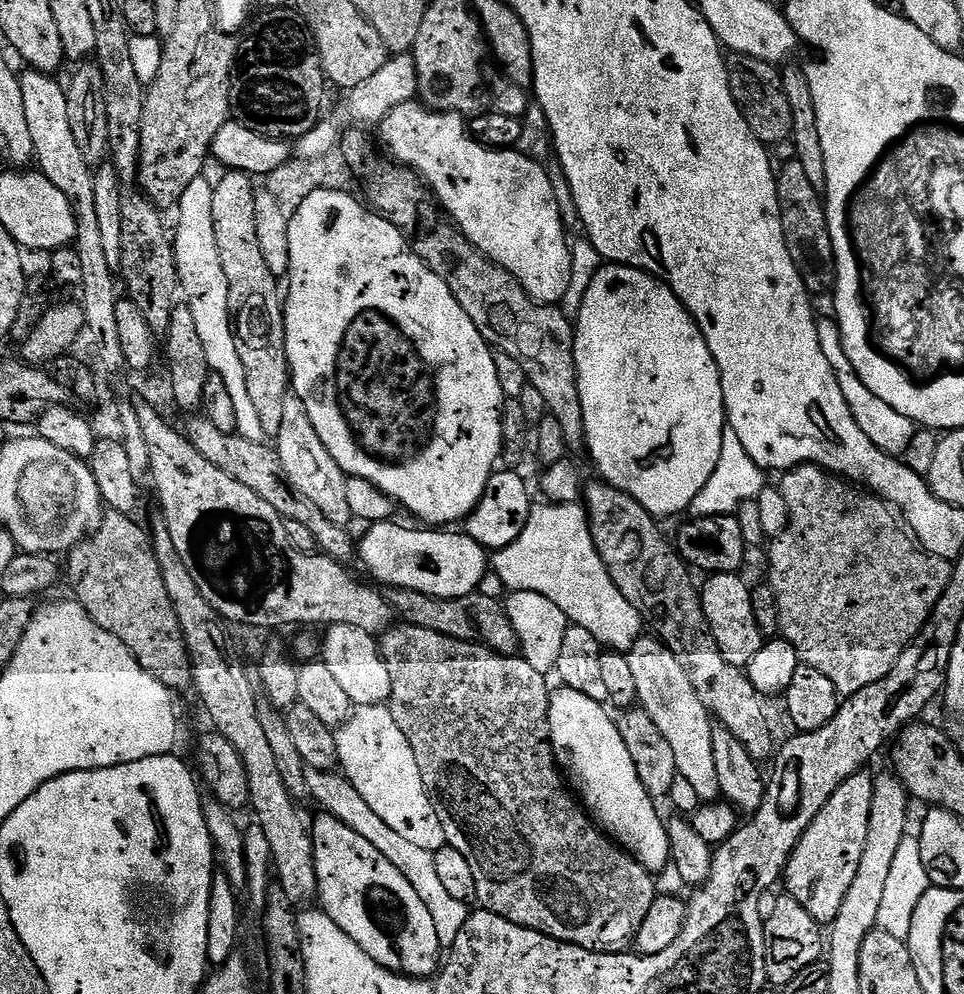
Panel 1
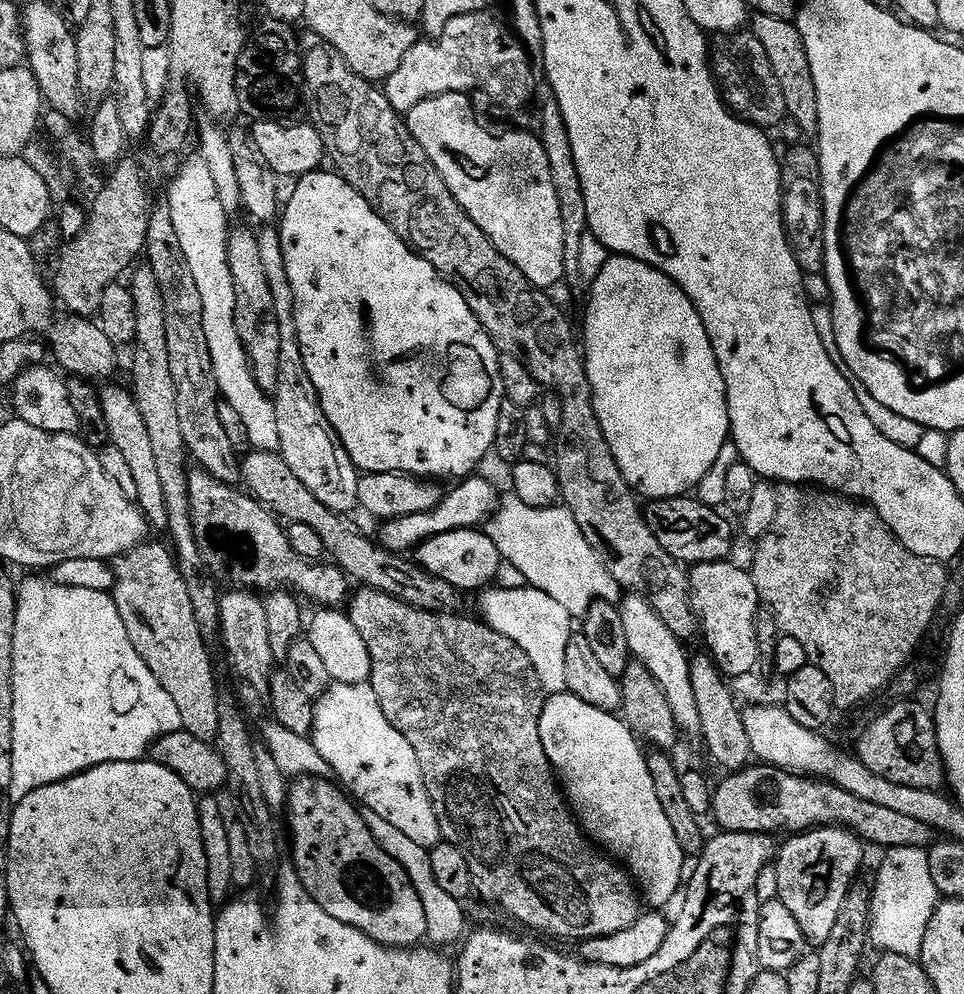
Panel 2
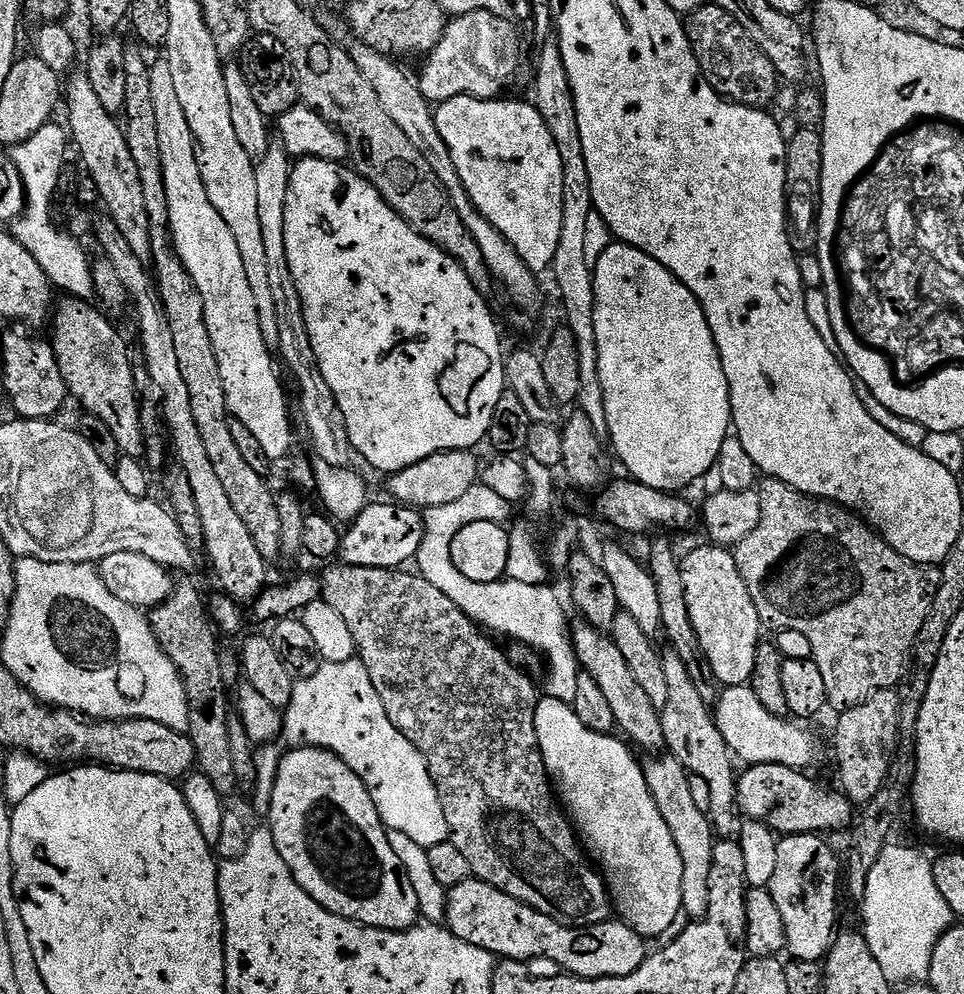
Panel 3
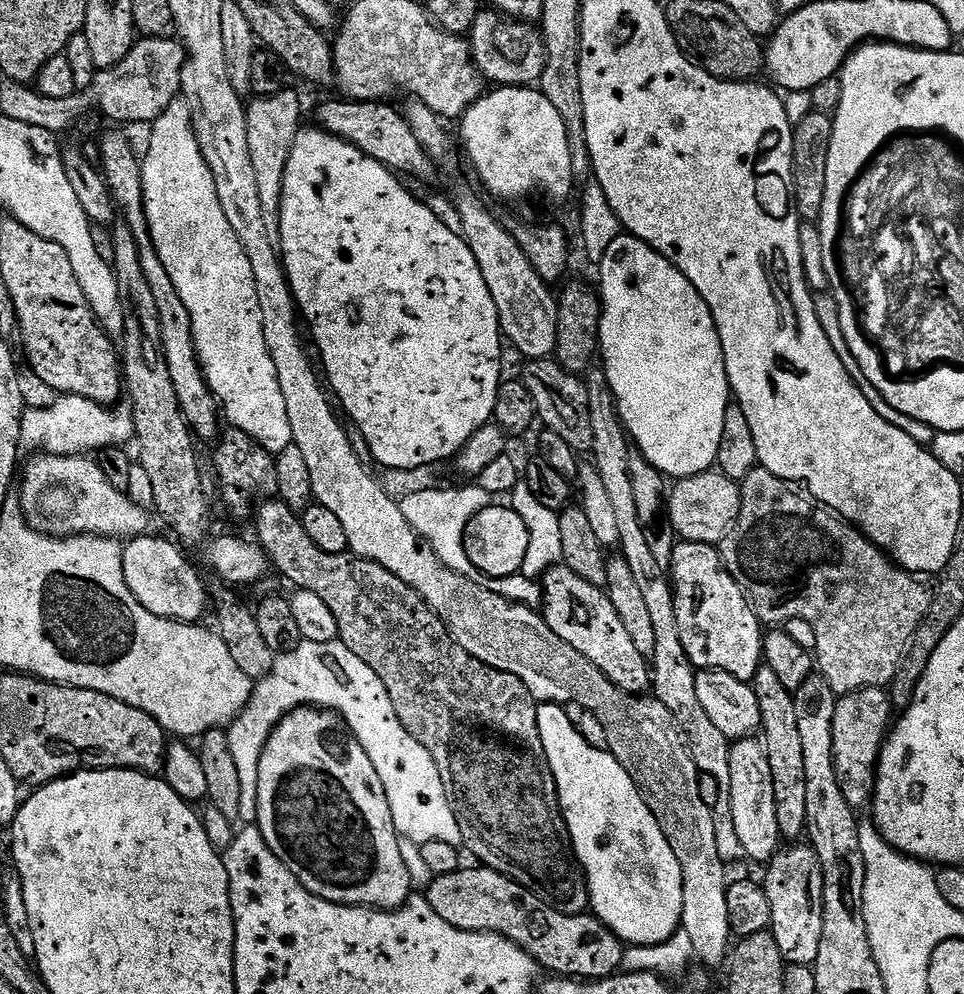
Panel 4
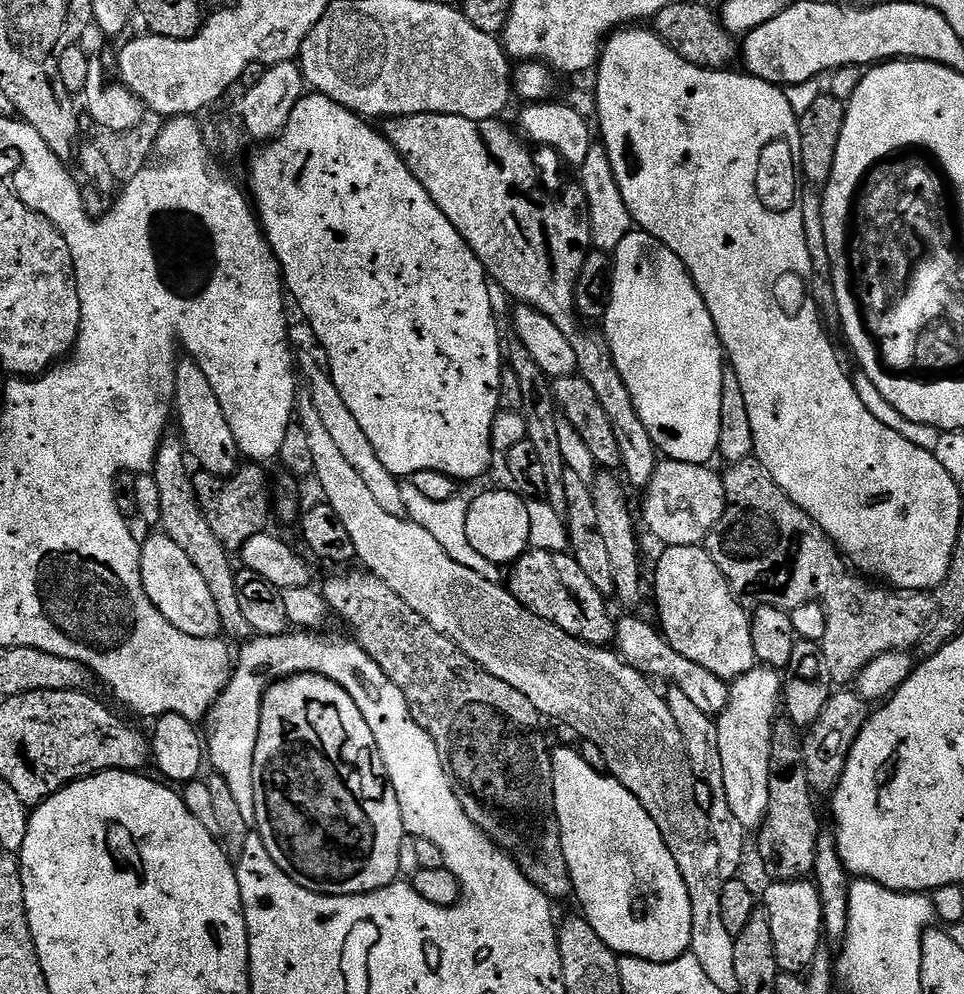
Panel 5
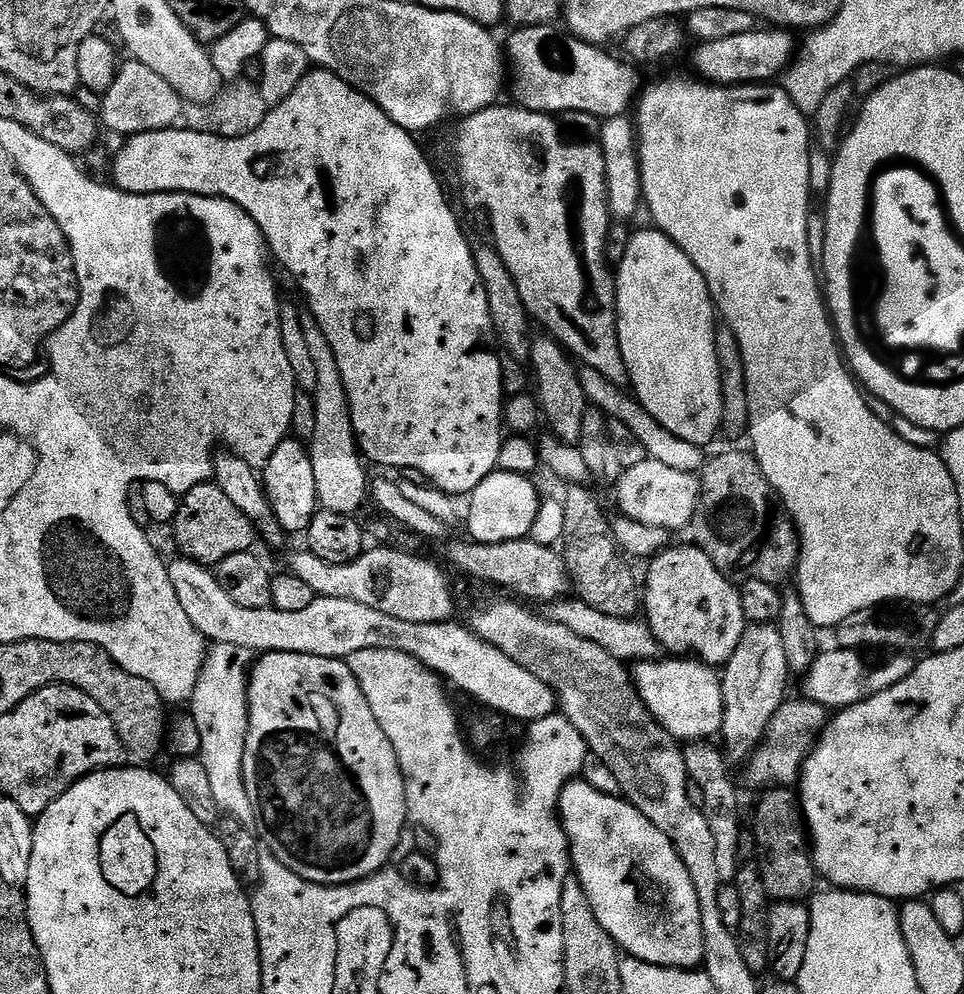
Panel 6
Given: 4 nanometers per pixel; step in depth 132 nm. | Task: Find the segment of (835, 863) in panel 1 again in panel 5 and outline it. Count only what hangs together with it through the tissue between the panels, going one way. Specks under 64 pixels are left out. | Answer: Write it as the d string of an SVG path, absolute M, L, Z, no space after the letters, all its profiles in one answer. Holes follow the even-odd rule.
M811 879L790 882L777 880L767 886L769 888L765 890L764 896L762 892L762 904L768 909L770 930L774 933L774 958L781 973L807 973L821 955L820 940L824 936L824 919L820 891Z

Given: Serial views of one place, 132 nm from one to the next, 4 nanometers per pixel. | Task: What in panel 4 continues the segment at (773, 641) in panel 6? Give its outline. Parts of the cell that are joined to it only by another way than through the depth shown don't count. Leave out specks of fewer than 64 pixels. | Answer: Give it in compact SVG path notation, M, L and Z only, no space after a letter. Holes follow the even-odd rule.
M759 739L737 740L730 747L730 810L734 814L734 831L742 842L742 850L750 861L757 860L760 866L781 851L782 837L778 830L778 810L774 806L774 778L770 778L770 762L764 753L764 745Z

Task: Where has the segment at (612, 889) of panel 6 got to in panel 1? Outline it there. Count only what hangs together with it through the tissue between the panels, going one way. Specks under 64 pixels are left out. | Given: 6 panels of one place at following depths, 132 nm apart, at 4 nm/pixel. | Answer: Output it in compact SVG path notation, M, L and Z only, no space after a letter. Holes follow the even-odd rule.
M557 687L551 693L548 709L550 710L550 738L552 753L556 755L556 763L562 769L567 783L574 789L581 805L586 809L593 821L628 855L633 856L647 872L659 874L669 867L672 855L668 841L668 825L665 817L660 817L656 809L657 801L642 786L642 778L638 778L638 770L634 770L634 758L630 758L630 750L626 750L626 742L622 742L622 734L618 730L616 720L608 717L605 705L594 698L586 698L586 694L578 694L578 690Z

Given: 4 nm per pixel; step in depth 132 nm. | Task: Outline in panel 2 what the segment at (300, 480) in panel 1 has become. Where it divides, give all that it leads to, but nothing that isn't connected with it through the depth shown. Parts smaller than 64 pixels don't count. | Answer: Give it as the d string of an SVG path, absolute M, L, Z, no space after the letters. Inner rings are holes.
M272 226L261 228L264 229L256 232L258 255L262 257L266 279L270 281L270 290L274 294L274 314L278 314L280 353L274 403L278 414L279 453L283 456L286 466L294 470L295 476L306 486L306 490L310 490L310 494L314 494L314 498L318 498L318 502L322 502L322 506L330 506L330 510L335 512L352 514L358 508L358 482L361 473L354 466L348 451L344 449L340 436L330 426L314 390L314 382L310 382L310 374L306 374L298 342L294 290L290 290L290 278L286 274L286 258L282 254L280 233Z

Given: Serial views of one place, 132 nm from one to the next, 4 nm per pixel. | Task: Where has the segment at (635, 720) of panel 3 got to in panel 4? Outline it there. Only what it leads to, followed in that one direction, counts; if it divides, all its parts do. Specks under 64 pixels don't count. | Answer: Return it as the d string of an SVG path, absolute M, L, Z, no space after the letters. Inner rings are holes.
M557 566L544 573L542 589L543 618L562 642L570 642L578 654L586 654L586 658L622 690L644 694L651 689L649 657L638 654L626 626L622 626L622 618L618 618L618 610L614 610L614 602L610 602L603 587L591 585L565 566Z

